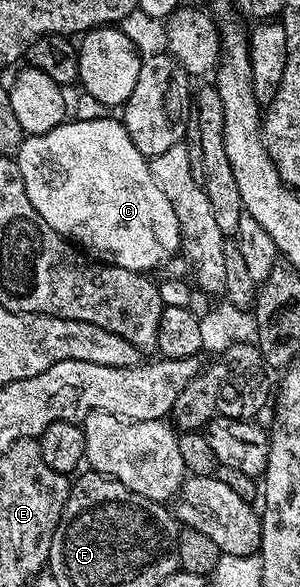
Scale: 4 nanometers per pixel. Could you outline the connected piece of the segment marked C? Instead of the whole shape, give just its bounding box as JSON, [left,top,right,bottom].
[17,117,180,272]

